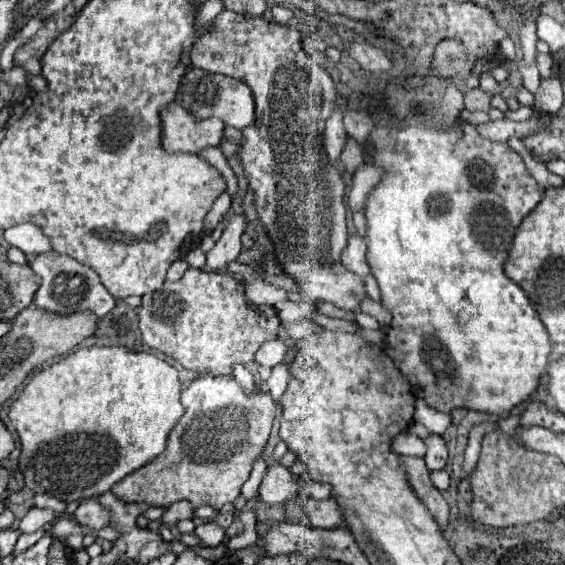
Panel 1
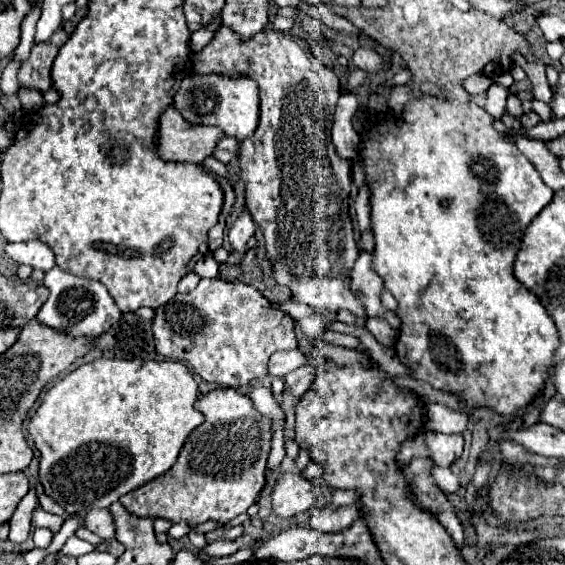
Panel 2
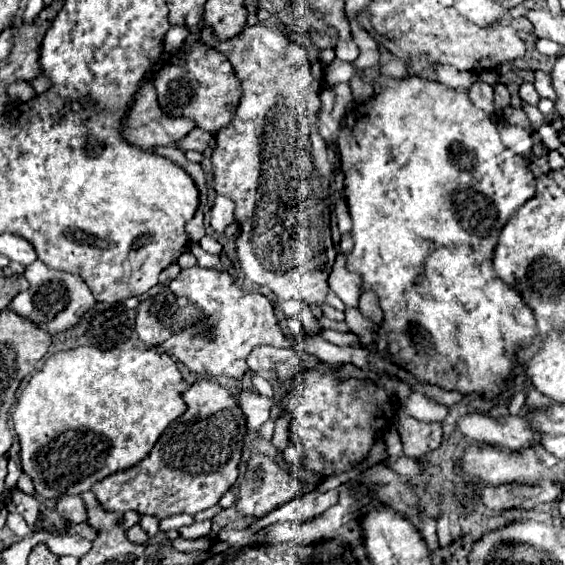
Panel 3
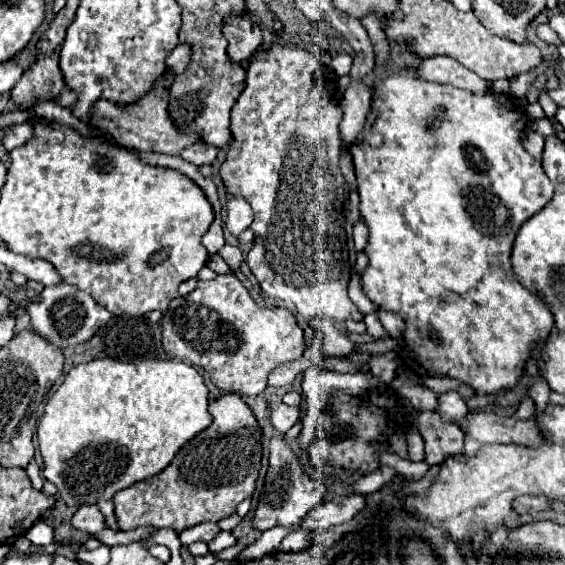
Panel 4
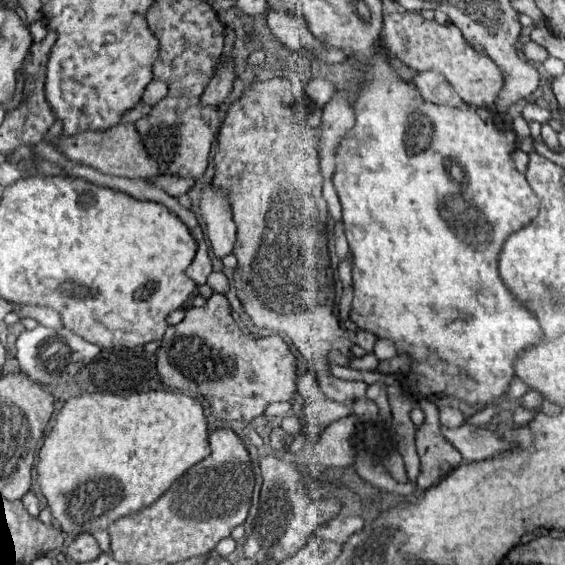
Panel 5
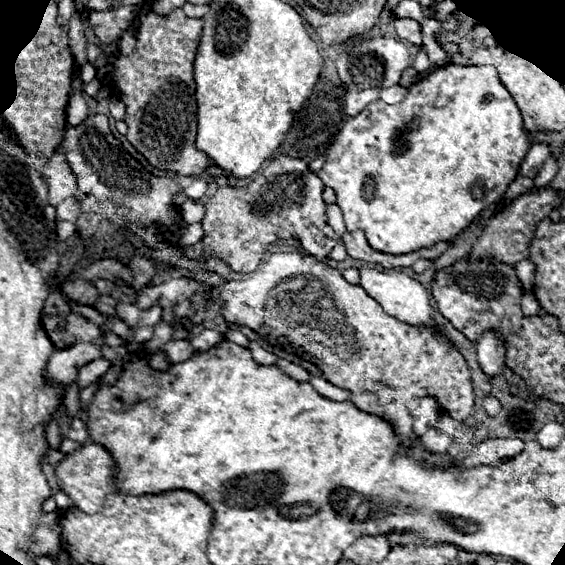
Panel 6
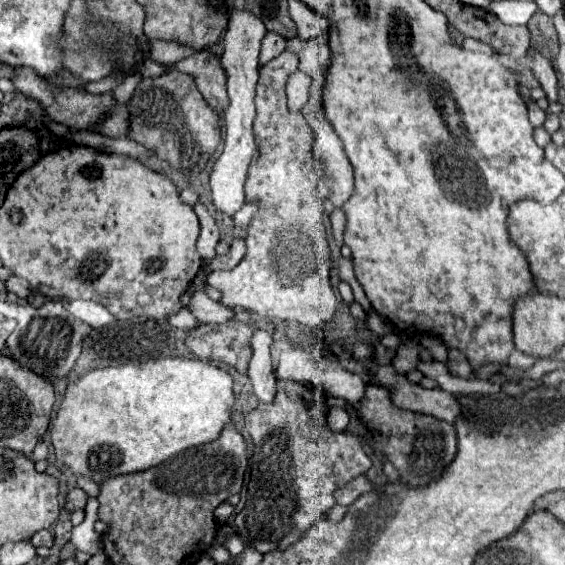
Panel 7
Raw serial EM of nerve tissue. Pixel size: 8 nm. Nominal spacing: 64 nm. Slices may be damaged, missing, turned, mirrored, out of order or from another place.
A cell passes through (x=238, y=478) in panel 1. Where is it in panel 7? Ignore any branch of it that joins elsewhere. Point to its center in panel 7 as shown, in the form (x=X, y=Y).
(x=156, y=517)

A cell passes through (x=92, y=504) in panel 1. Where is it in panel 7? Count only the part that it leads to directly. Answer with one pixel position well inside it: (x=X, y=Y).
(x=78, y=498)

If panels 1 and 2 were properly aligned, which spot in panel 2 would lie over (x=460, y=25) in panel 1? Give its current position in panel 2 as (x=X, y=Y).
(x=465, y=29)

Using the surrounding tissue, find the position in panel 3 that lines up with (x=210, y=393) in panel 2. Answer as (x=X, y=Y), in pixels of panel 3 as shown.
(x=189, y=382)

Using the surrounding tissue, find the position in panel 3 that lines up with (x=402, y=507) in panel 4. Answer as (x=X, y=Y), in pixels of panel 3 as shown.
(x=379, y=499)

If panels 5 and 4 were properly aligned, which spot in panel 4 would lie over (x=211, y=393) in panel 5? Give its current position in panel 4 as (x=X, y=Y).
(x=218, y=365)

